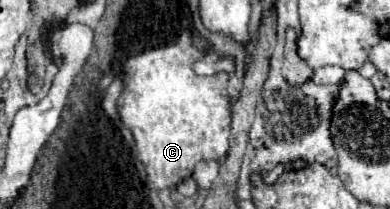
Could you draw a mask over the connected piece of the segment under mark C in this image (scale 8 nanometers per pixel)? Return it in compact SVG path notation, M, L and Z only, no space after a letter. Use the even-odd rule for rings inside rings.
M185 29L173 43L131 57L125 65L123 91L117 111L133 133L137 157L145 165L151 189L169 189L191 177L193 167L205 159L223 159L229 149L231 109L225 71L199 77L191 65L205 53L193 47L191 31Z

